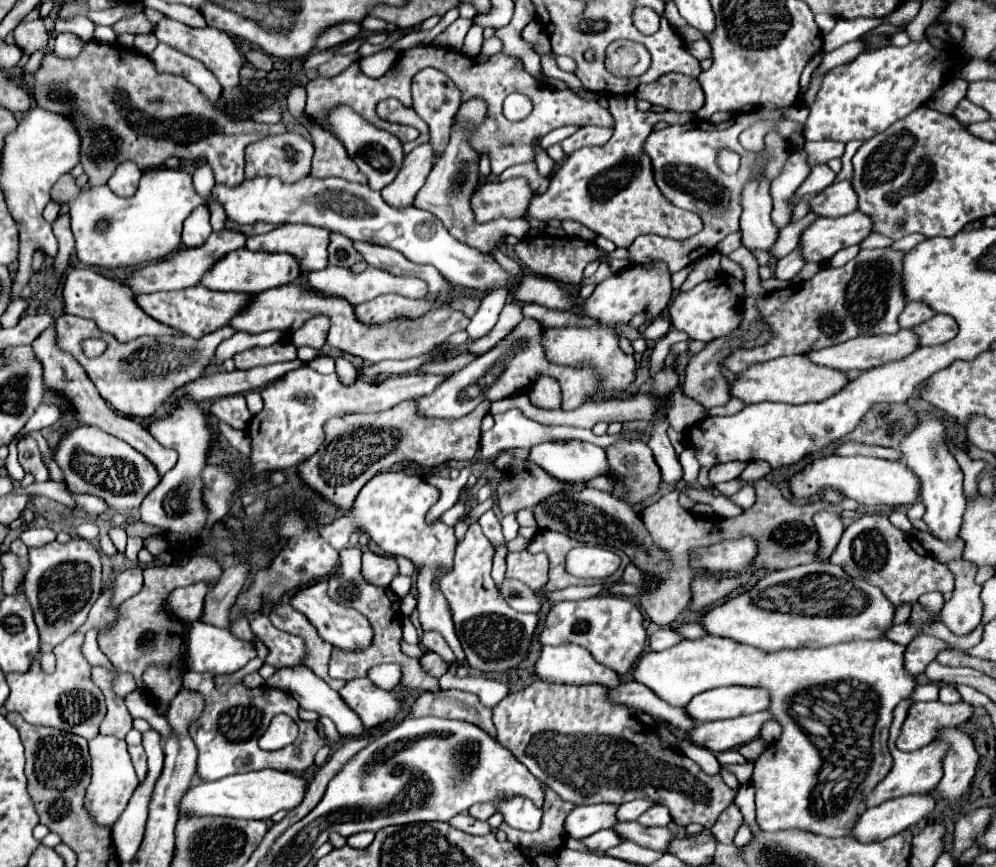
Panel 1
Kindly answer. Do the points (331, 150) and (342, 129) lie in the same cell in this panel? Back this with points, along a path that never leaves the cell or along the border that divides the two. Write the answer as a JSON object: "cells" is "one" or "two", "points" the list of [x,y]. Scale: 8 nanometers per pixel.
{"cells":"two","points":[[309,130],[320,129],[334,135],[334,138],[341,142],[342,146],[346,149],[346,154],[357,164],[359,171],[365,175],[366,183]]}

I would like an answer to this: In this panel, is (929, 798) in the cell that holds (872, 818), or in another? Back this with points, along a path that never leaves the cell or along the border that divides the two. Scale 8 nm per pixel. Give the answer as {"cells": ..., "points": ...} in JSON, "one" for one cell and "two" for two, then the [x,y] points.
{"cells":"one","points":[[884,822]]}

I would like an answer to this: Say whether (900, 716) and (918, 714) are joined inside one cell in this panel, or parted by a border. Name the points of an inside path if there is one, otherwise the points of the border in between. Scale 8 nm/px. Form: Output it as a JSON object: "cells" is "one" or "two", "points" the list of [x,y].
{"cells":"two","points":[[914,702],[913,706],[909,709],[907,719],[903,723],[896,746],[900,750],[911,752],[926,747],[936,738]]}

